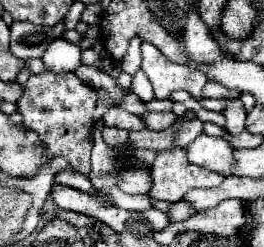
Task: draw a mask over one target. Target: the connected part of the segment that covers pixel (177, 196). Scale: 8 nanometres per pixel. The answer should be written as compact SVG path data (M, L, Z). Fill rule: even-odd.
M183 147L159 151L153 165L149 167L149 173L153 181L149 197L171 203L181 201L189 189L217 187L225 179L207 167L189 163L187 151Z

